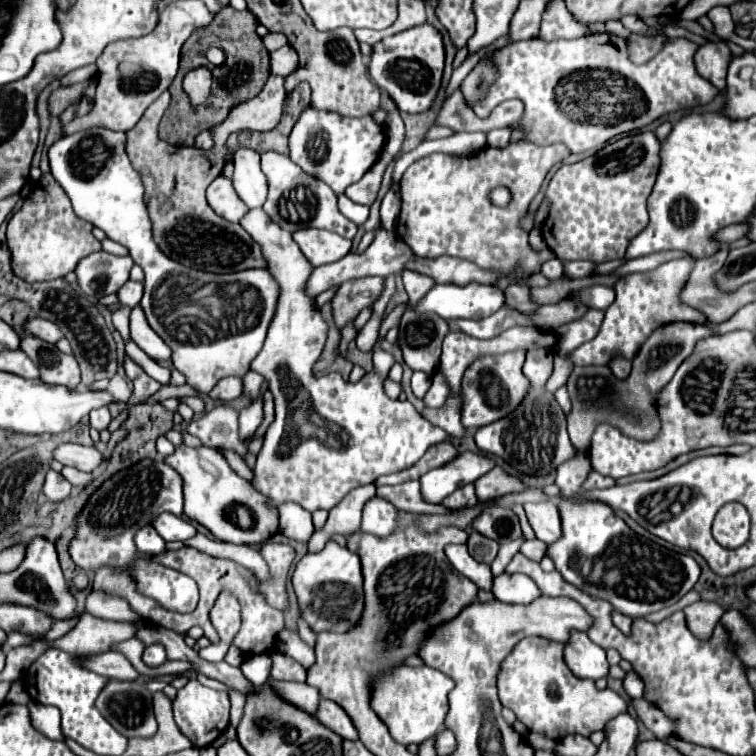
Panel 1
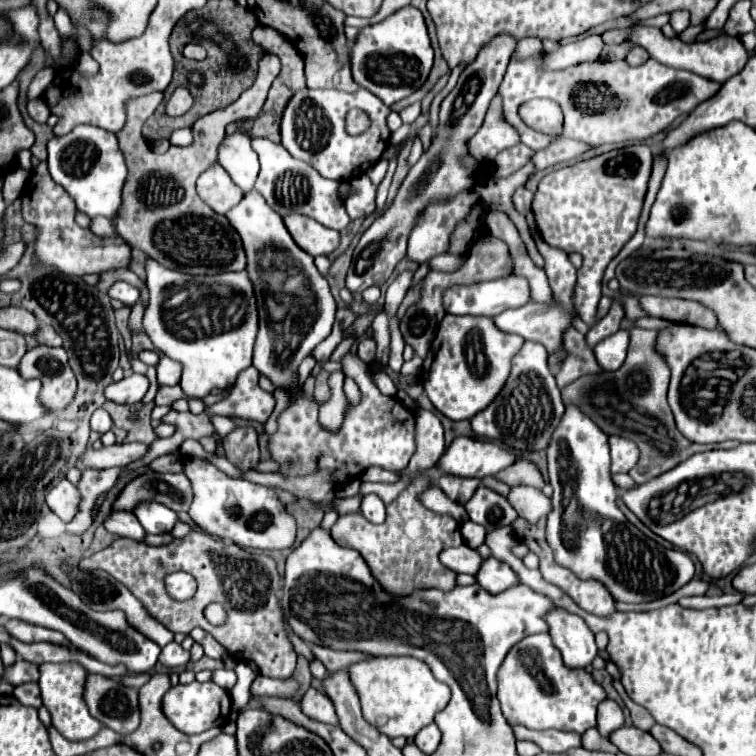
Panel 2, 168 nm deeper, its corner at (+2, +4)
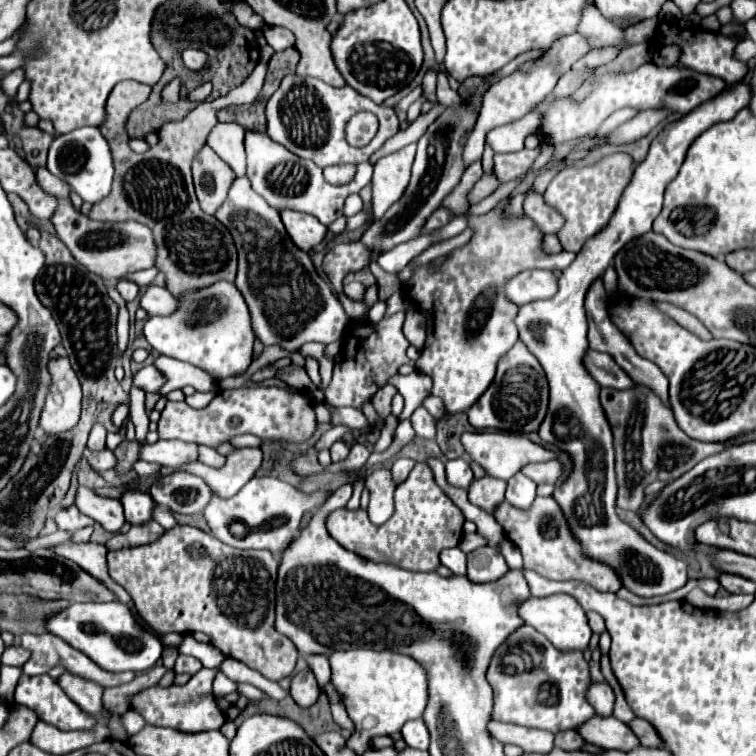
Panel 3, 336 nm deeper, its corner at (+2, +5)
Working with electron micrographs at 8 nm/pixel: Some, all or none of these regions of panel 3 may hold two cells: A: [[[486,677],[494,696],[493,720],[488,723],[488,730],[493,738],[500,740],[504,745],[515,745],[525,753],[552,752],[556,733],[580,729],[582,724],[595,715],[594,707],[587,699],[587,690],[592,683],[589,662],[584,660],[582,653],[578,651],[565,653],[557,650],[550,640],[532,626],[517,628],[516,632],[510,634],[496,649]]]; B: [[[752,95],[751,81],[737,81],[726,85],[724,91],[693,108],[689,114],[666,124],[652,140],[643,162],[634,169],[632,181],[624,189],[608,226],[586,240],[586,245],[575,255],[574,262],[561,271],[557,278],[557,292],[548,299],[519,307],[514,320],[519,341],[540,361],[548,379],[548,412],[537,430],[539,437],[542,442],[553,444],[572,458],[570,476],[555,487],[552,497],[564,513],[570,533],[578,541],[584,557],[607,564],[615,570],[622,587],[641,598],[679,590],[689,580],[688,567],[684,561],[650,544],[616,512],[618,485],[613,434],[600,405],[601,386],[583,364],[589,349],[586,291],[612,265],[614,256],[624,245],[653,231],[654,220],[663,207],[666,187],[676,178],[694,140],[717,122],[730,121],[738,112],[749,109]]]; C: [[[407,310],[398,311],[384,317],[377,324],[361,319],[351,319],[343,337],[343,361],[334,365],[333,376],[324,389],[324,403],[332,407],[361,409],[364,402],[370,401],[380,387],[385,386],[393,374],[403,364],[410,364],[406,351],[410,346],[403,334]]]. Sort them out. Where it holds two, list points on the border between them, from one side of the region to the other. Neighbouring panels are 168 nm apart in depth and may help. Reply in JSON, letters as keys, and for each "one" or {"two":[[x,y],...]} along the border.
{"A":{"two":[[493,719],[540,728],[555,734]]},"B":"one","C":"one"}

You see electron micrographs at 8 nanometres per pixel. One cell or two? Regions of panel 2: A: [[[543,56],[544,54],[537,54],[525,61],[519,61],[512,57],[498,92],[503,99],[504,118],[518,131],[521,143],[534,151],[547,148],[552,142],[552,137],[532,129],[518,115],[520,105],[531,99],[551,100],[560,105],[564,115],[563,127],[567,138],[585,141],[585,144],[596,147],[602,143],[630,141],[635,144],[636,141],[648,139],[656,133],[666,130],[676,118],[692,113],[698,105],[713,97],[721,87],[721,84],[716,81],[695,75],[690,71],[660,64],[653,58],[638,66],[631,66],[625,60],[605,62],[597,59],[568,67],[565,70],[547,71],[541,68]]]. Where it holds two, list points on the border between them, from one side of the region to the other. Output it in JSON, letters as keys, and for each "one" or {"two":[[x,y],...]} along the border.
{"A":"one"}

